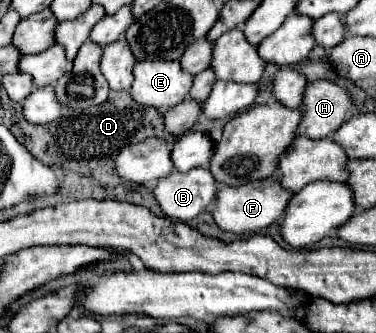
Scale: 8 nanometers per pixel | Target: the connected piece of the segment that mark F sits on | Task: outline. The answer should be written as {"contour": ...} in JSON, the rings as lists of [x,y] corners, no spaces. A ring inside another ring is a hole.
{"contour":[[[271,178],[243,184],[237,188],[219,186],[211,214],[221,230],[235,234],[251,234],[277,222],[283,216],[283,206],[287,206],[287,198],[291,198],[291,194],[283,194],[283,190],[275,190],[275,182],[271,182]]]}

